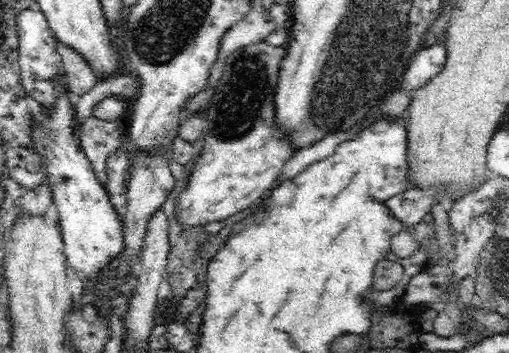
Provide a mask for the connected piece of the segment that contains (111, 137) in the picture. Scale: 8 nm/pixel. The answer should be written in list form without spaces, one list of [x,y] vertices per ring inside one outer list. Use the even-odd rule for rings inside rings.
[[[90,115],[79,127],[80,149],[92,162],[98,181],[105,187],[109,155],[125,147],[125,132],[117,121],[104,121]]]

